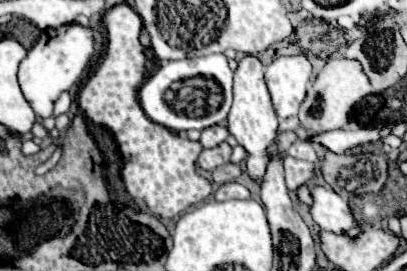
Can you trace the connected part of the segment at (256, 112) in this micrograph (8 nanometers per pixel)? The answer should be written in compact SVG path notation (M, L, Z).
M243 55L239 59L237 71L235 71L235 83L233 83L233 105L229 111L229 133L237 139L239 145L243 145L249 153L247 157L247 173L261 183L263 175L265 175L265 167L269 161L267 155L267 147L271 143L275 143L277 137L277 115L275 109L271 105L271 97L263 79L263 65L255 55Z

